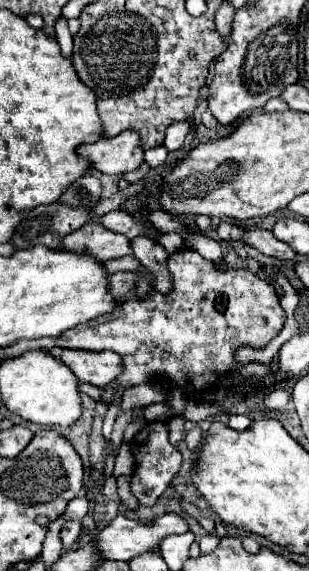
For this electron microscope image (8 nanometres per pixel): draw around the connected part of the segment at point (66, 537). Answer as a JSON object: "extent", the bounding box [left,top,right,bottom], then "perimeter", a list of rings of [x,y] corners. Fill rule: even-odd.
{"extent":[60,519,80,549],"perimeter":[[[74,519],[66,521],[60,529],[60,539],[64,543],[64,549],[70,549],[72,543],[78,539],[78,535],[80,535],[80,521],[74,521]]]}

